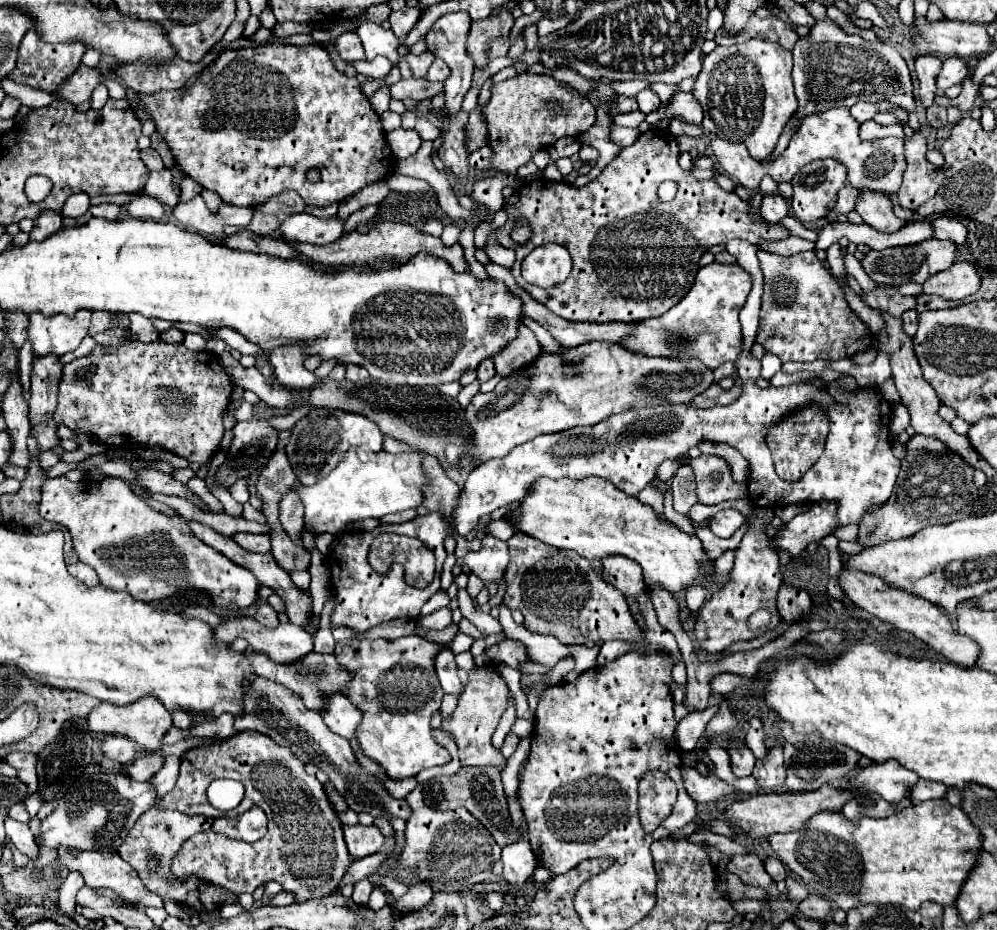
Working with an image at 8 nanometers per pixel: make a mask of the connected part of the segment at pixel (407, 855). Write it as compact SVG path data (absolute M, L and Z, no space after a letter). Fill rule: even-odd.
M435 728L433 736L438 743L448 749L452 760L443 767L424 769L416 776L418 786L405 797L405 801L413 809L405 827L405 847L391 865L391 873L395 877L403 877L405 881L409 879L409 883L427 883L433 887L433 893L441 891L463 893L473 885L485 883L491 877L493 863L499 859L501 849L497 847L495 841L487 841L487 833L481 833L481 823L477 823L477 819L467 809L437 811L429 809L423 803L422 785L425 782L442 775L454 775L461 767L455 741Z

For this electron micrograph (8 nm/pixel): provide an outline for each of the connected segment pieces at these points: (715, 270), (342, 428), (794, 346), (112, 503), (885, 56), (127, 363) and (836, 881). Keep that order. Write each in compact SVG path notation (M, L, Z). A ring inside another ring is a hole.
M711 263L699 269L693 287L689 293L667 313L659 317L649 317L637 323L631 323L633 329L617 341L623 349L631 353L641 353L647 357L667 357L667 359L699 359L703 365L709 369L717 369L725 361L737 361L741 351L743 351L743 333L741 333L741 323L739 323L739 311L751 291L751 277L743 271L737 269L737 265L721 265L721 263Z
M311 409L303 419L295 423L291 441L287 445L287 457L293 465L297 481L301 485L313 485L317 477L325 477L331 469L335 469L335 465L355 443L365 443L372 452L378 452L383 446L383 433L367 417L341 409Z
M815 249L791 257L773 253L757 253L763 269L763 303L761 323L755 343L763 345L767 353L785 361L839 361L855 357L873 345L869 327L847 305L839 283L831 277L825 265L817 259Z
M65 475L47 479L43 483L39 511L43 519L61 523L63 527L69 529L79 561L95 569L105 589L125 591L135 601L145 601L145 603L151 603L151 601L157 601L157 599L181 593L181 591L189 591L189 589L201 589L201 591L211 593L211 599L217 607L231 609L231 611L241 611L257 601L259 583L247 569L235 565L233 561L217 553L215 549L203 545L191 533L185 519L167 517L163 513L153 511L143 499L131 493L127 483L123 483L117 477L105 479L101 483L95 479L83 479L79 483L71 483Z
M829 17L815 19L811 33L793 47L793 83L799 99L799 119L807 117L811 103L835 103L837 107L853 107L857 101L891 101L915 115L913 85L905 59L895 47L881 41L865 41L859 35L847 35Z
M129 339L121 347L97 345L89 357L75 359L63 365L63 377L59 385L59 403L53 413L57 425L65 425L75 433L91 435L107 447L135 449L135 447L161 447L173 455L185 457L189 463L203 465L223 439L223 415L229 405L233 381L219 365L217 357L209 353L195 353L185 343L165 343L161 339L143 343ZM89 365L97 367L97 373L87 381L77 381L75 373Z
M945 799L923 801L885 819L863 817L861 825L845 819L843 813L819 811L797 831L769 835L769 843L791 873L801 881L813 881L811 893L835 901L843 911L863 903L893 903L919 909L919 905L929 899L939 905L951 905L959 895L961 883L975 865L977 851L981 851L979 831L959 807L949 805Z

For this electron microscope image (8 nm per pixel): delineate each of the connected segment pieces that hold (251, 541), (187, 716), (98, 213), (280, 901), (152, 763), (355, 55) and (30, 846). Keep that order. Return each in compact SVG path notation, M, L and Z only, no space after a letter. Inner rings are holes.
M233 533L231 535L233 541L237 545L241 545L243 549L251 551L251 553L267 553L271 551L271 543L269 543L269 535L251 535L251 533Z
M175 709L175 711L171 711L171 717L173 717L173 725L175 725L175 727L187 729L187 727L193 725L193 713L191 713L191 711Z
M97 205L97 207L91 207L89 213L93 217L103 217L103 219L117 219L119 215L119 205Z
M281 891L281 893L273 895L273 897L269 899L269 903L267 903L267 905L285 907L285 905L293 905L293 903L297 903L297 895L295 895L295 893L291 893L291 891Z
M145 755L145 757L139 757L133 763L129 763L125 767L125 775L135 781L149 781L157 773L157 769L161 769L161 765L163 765L163 757Z
M343 33L335 39L335 49L343 61L365 61L363 45L357 33Z
M7 817L5 819L5 831L7 831L7 839L15 845L15 849L19 849L21 853L29 855L31 859L37 857L33 833L31 833L27 823L21 823L21 821L15 821L15 819Z

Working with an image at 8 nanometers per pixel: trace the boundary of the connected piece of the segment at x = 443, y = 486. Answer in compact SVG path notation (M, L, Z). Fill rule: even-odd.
M421 451L421 457L423 457L423 473L429 479L429 483L425 483L421 489L423 507L429 511L447 509L447 513L451 513L461 487L447 477L445 469L439 465L439 461L435 457L431 457L423 451Z

